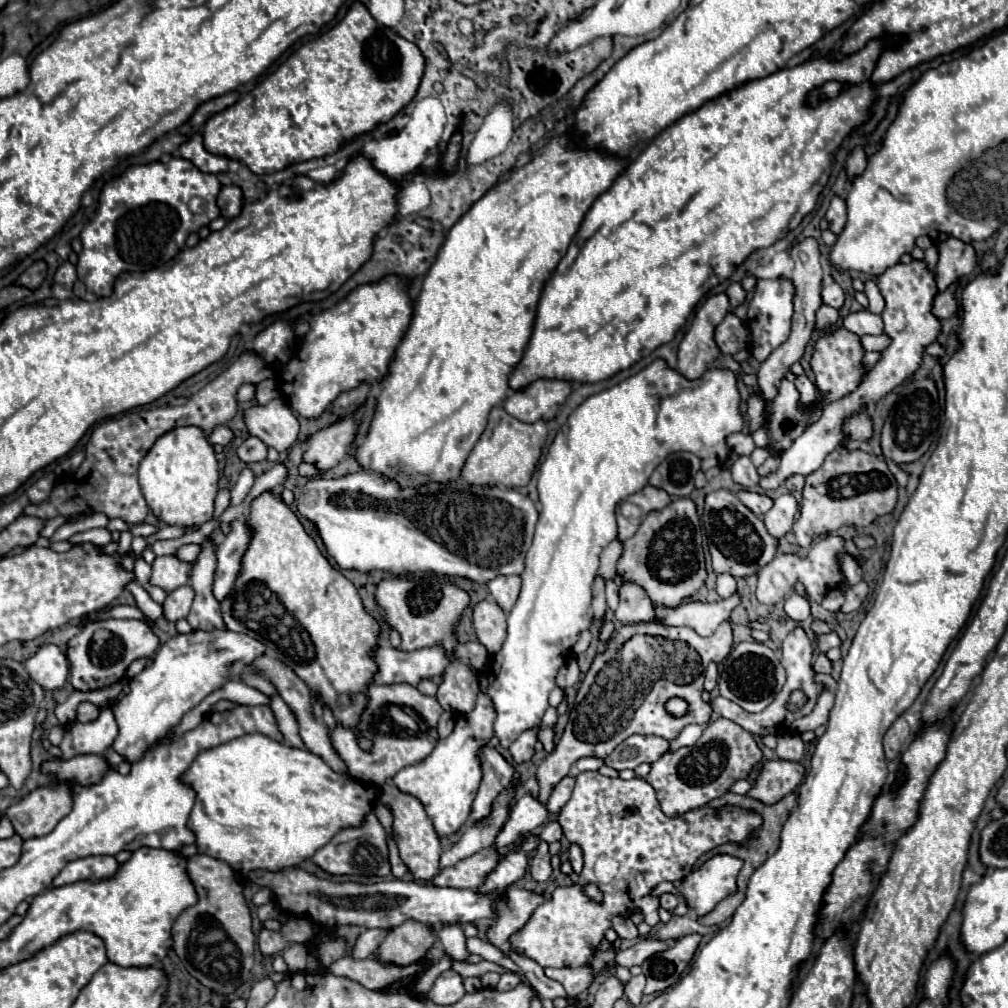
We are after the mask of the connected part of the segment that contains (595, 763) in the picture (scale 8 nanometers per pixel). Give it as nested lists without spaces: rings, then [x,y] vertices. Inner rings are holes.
[[[584,757],[578,761],[578,771],[580,773],[582,771],[598,771],[602,765],[604,765],[604,761],[598,757]]]

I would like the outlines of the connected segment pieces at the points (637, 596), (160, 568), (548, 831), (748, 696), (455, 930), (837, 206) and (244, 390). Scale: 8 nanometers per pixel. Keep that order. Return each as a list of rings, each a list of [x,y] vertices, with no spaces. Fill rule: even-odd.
[[[632,583],[620,585],[620,605],[616,609],[616,617],[622,623],[648,623],[654,621],[654,603],[646,595],[646,591]]]
[[[166,555],[166,557],[156,557],[152,563],[152,575],[150,575],[150,585],[162,587],[168,593],[186,585],[188,583],[188,571],[192,565],[180,563],[178,557]]]
[[[550,821],[542,827],[540,831],[540,839],[546,841],[546,843],[554,843],[554,841],[560,841],[562,839],[562,827],[558,821]]]
[[[752,641],[752,643],[738,643],[730,655],[724,659],[722,663],[722,673],[720,673],[720,695],[734,701],[736,705],[740,705],[746,711],[758,713],[764,711],[776,697],[776,653],[772,649],[768,649],[766,645]]]
[[[436,925],[434,929],[442,941],[444,951],[448,951],[454,961],[466,961],[470,957],[466,949],[466,937],[458,925]]]
[[[840,197],[832,199],[832,203],[828,207],[828,213],[826,213],[826,219],[830,221],[830,231],[834,235],[840,235],[844,225],[846,225],[846,203]]]
[[[246,383],[246,385],[242,385],[240,389],[238,389],[238,401],[240,403],[246,403],[246,401],[254,401],[256,399],[256,385],[252,385],[252,383]]]

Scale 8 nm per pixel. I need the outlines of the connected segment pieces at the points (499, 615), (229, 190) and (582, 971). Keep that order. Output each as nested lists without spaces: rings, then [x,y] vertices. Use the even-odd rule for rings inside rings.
[[[480,601],[474,607],[472,623],[478,641],[490,651],[490,655],[496,655],[506,639],[506,613],[494,601]]]
[[[236,185],[222,187],[222,191],[218,193],[218,207],[220,207],[220,215],[224,219],[238,217],[240,209],[242,209],[242,191]]]
[[[546,967],[544,973],[546,973],[546,977],[562,983],[562,987],[566,989],[566,995],[570,999],[582,995],[582,991],[592,981],[592,967],[576,967],[576,969],[570,969],[570,967],[564,967],[564,969]]]

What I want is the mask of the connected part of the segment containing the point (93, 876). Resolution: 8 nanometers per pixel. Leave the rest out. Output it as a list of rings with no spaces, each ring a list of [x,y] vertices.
[[[100,855],[100,857],[84,857],[84,859],[76,859],[70,861],[54,879],[56,887],[74,883],[74,881],[98,881],[104,877],[114,875],[114,871],[118,869],[118,861],[110,855]]]

